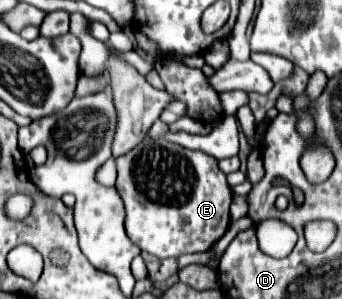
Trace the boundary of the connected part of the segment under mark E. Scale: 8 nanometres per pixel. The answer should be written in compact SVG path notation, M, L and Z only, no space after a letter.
M146 137L138 143L132 151L122 157L116 157L118 167L118 181L116 191L120 193L126 209L126 233L134 245L150 255L160 259L166 257L180 257L184 253L204 253L208 251L228 229L230 225L230 201L232 189L226 183L226 175L218 169L218 161L204 153L184 149L164 137L152 139Z

